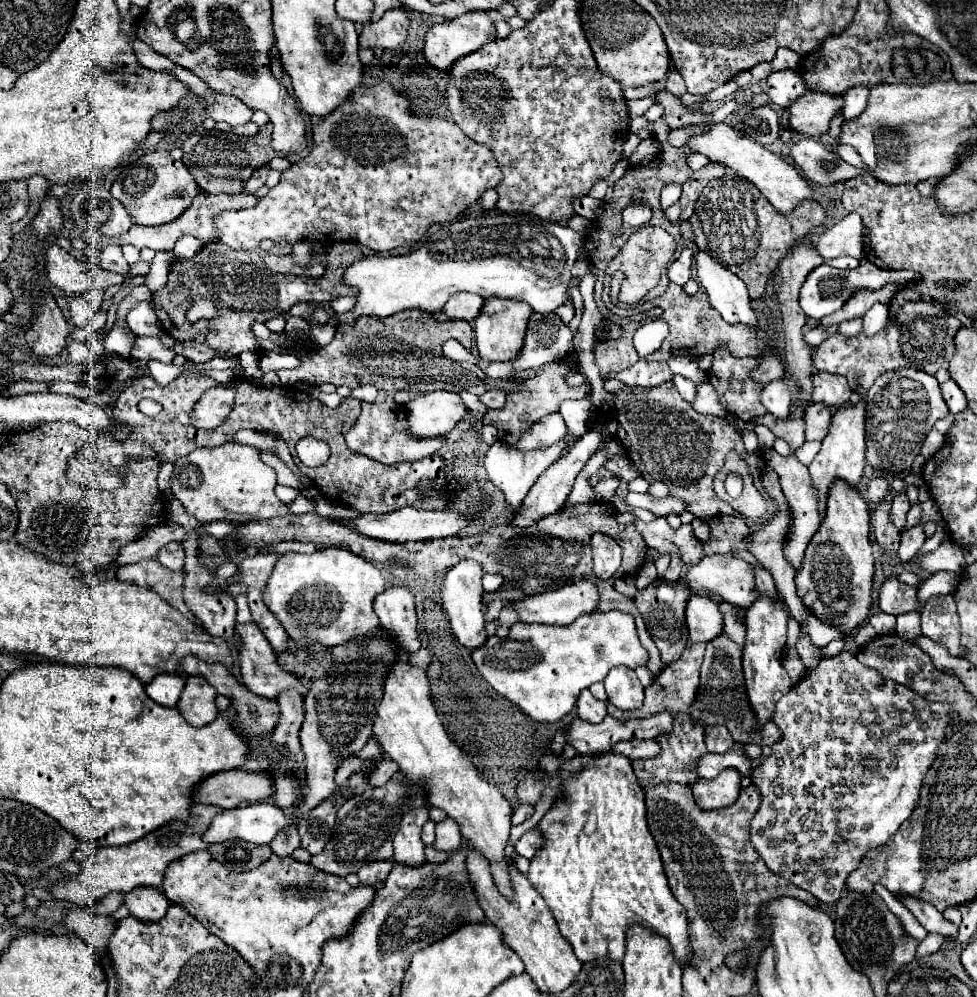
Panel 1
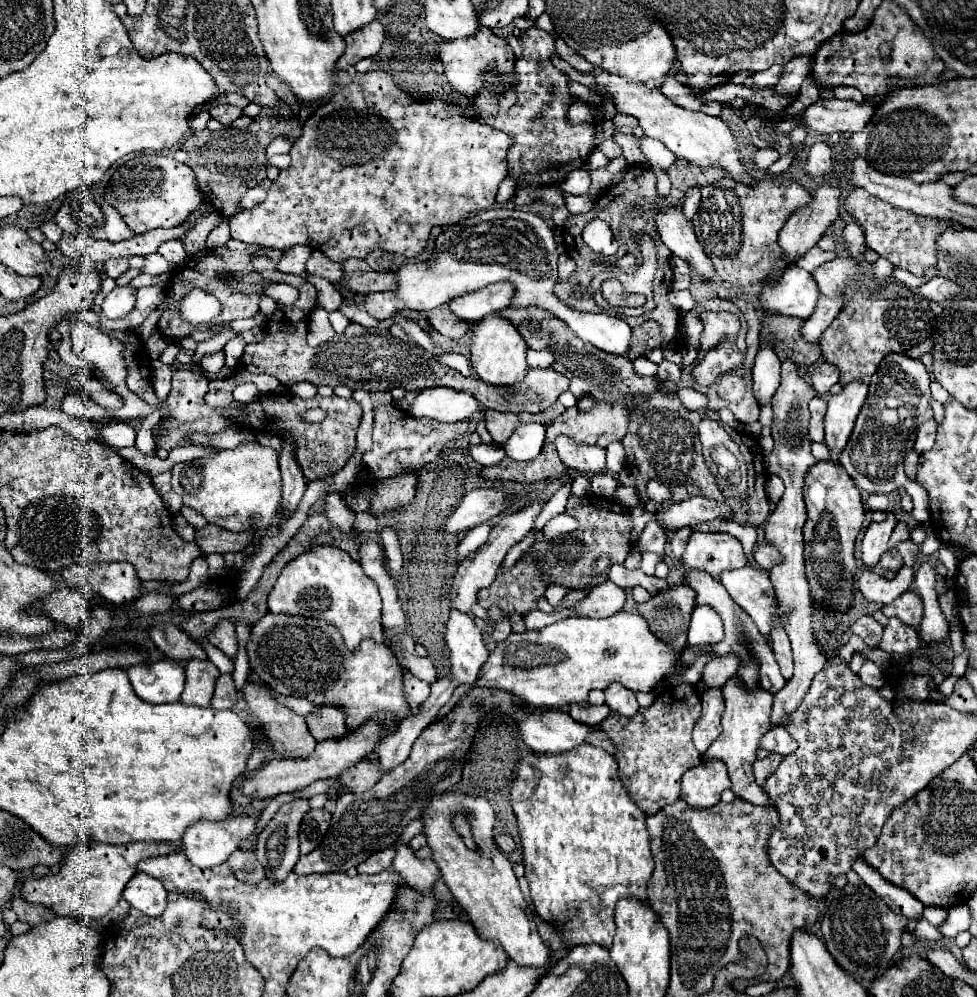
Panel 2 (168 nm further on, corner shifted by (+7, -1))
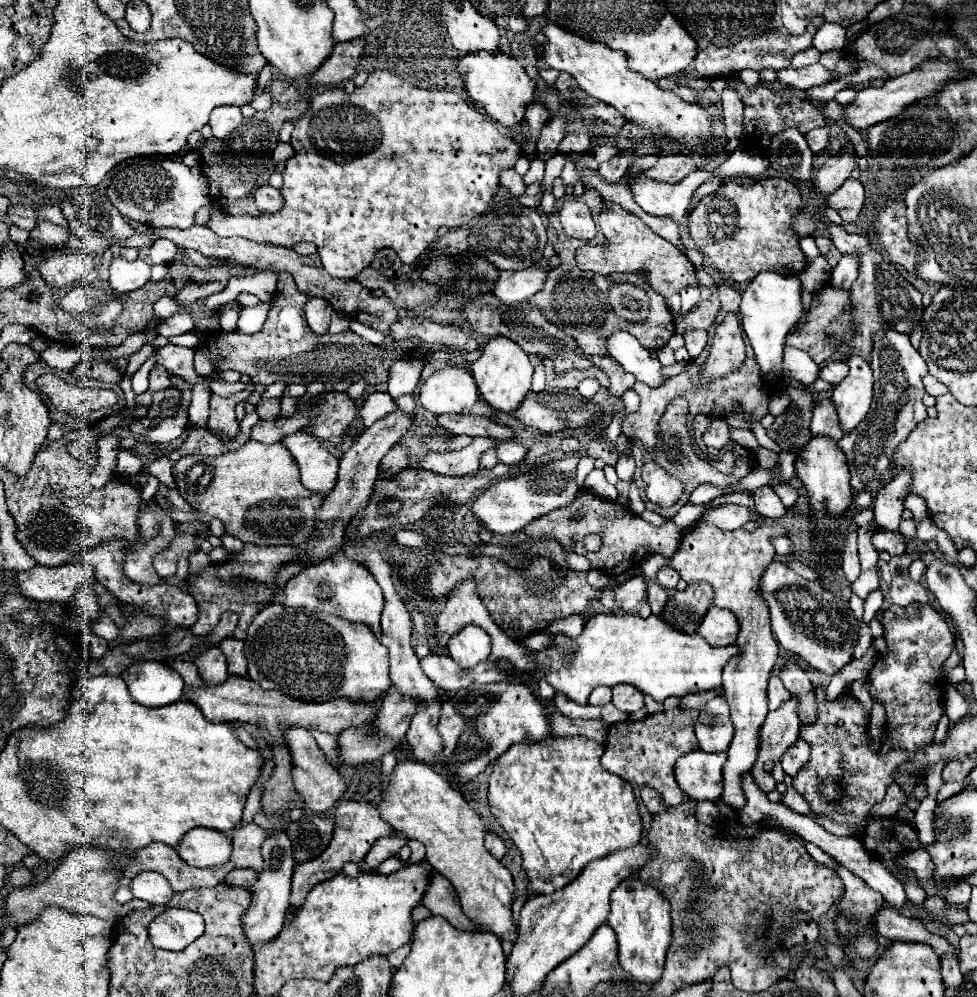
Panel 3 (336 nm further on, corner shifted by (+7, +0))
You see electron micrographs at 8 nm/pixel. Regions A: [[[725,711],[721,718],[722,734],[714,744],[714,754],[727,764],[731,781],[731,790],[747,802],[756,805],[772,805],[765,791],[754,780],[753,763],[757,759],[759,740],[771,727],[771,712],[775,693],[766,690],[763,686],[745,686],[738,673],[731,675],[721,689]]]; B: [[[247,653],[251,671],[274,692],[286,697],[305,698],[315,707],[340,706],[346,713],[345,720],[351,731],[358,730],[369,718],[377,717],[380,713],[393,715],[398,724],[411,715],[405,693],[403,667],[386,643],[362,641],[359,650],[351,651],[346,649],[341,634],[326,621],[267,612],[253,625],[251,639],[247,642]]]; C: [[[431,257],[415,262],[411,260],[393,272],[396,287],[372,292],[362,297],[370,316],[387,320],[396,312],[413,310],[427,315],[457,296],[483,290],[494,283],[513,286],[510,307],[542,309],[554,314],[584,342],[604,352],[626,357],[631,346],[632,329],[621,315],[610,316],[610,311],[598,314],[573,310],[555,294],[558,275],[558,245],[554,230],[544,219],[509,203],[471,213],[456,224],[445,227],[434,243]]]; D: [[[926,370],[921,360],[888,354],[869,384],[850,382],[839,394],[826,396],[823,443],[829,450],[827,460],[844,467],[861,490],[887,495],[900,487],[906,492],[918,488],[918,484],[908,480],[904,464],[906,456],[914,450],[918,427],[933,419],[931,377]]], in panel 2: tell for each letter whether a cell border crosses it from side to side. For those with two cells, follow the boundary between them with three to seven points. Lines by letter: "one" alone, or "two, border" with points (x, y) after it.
A: one
B: one
C: one
D: two, border (869, 384), (847, 444), (839, 456), (838, 461), (840, 463)

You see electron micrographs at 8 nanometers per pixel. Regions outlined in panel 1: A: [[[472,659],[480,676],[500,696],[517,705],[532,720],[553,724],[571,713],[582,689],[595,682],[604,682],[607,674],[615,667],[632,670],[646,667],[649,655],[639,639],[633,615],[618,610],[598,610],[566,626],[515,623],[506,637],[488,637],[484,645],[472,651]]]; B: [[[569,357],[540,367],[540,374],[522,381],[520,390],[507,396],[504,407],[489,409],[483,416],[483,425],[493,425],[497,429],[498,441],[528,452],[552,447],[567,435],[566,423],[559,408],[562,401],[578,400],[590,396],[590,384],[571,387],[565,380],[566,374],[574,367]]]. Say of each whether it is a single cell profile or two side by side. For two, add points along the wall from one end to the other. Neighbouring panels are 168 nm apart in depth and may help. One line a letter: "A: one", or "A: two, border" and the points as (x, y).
A: one
B: two, border (557, 412), (544, 414), (529, 428), (524, 429), (514, 445)

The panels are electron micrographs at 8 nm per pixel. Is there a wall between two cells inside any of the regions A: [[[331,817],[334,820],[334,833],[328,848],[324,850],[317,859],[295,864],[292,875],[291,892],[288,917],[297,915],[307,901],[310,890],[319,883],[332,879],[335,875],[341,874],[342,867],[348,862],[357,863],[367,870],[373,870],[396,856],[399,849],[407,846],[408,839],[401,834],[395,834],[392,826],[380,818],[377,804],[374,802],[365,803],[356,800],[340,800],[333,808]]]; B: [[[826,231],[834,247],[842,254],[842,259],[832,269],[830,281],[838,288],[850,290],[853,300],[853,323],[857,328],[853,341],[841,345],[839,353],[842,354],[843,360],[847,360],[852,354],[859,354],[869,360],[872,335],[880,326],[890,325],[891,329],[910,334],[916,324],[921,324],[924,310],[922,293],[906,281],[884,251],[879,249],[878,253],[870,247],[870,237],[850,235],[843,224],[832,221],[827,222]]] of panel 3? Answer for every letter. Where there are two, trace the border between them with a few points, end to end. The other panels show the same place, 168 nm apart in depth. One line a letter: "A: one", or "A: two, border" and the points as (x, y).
A: two, border (394, 834), (378, 838), (367, 851), (362, 865)
B: two, border (842, 255), (854, 253), (859, 261), (857, 276), (850, 289)

